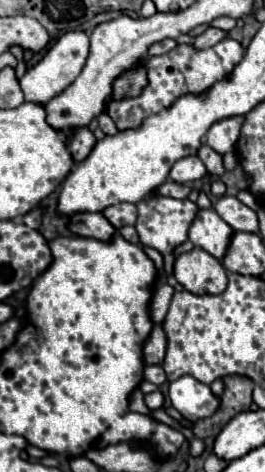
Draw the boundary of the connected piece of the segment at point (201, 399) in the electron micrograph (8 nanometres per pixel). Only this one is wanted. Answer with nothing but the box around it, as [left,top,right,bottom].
[169,375,221,419]

